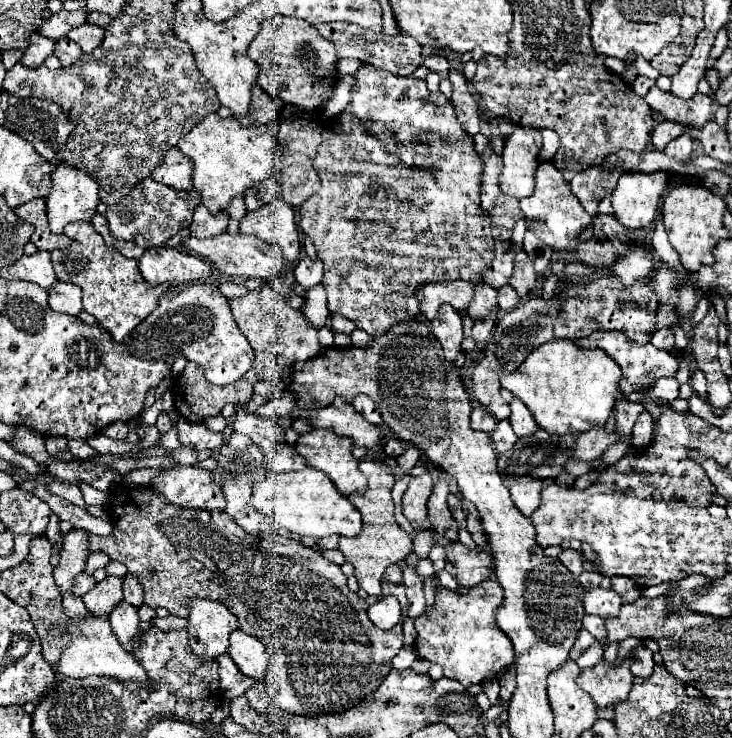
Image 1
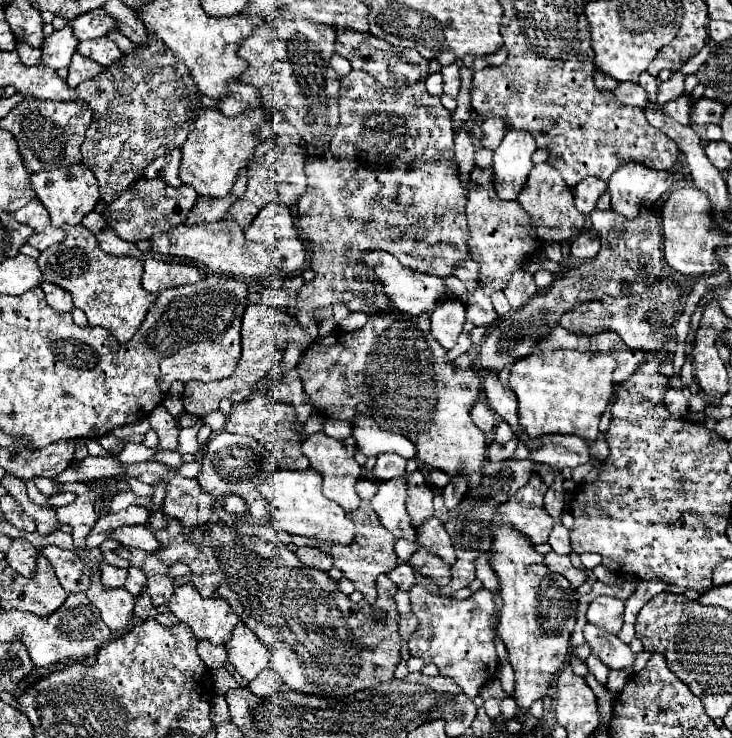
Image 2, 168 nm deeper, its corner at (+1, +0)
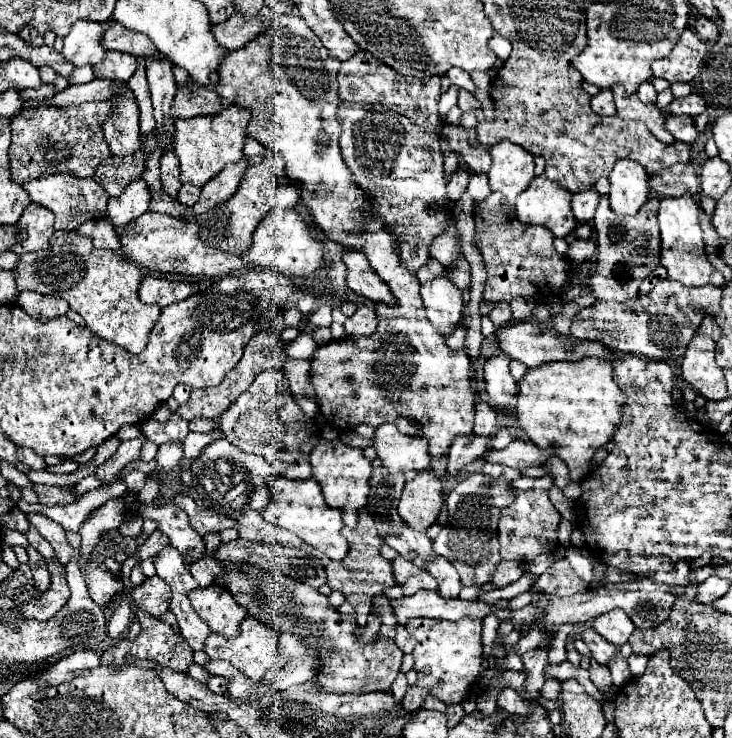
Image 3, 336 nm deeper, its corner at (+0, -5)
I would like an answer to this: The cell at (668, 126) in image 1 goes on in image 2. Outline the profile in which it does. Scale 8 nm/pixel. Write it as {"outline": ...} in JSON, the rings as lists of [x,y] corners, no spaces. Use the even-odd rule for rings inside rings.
{"outline":[[[689,92],[679,96],[677,100],[671,100],[663,106],[663,112],[671,118],[675,118],[679,124],[689,124]]]}

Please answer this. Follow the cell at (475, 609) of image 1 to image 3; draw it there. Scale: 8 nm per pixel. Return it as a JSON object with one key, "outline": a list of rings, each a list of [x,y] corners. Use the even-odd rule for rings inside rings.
{"outline":[[[412,619],[406,629],[416,641],[412,655],[416,661],[414,671],[418,673],[418,681],[408,687],[402,707],[406,711],[422,709],[422,697],[428,693],[446,705],[460,703],[482,671],[482,621],[460,619],[458,623],[452,623],[440,619]]]}

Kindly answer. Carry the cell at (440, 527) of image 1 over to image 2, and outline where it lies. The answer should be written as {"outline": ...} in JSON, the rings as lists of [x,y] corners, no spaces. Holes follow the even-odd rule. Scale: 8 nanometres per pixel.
{"outline":[[[431,516],[427,518],[419,528],[417,528],[417,540],[423,548],[431,550],[433,554],[441,556],[449,566],[453,566],[455,562],[455,548],[453,548],[453,542],[445,530],[445,524]]]}

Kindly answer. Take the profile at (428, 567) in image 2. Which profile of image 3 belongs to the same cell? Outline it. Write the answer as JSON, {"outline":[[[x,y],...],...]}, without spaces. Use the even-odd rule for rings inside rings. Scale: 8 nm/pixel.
{"outline":[[[396,557],[392,561],[392,571],[394,571],[396,585],[402,587],[404,595],[414,595],[420,589],[434,591],[438,587],[436,579],[432,579],[432,575],[426,569],[416,567],[414,563],[410,563],[404,557]]]}

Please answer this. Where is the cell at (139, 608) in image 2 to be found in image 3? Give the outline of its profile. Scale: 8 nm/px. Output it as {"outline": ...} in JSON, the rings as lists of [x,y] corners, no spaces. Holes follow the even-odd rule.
{"outline":[[[152,577],[132,591],[132,599],[154,617],[160,617],[170,607],[170,587],[162,583],[162,579]]]}

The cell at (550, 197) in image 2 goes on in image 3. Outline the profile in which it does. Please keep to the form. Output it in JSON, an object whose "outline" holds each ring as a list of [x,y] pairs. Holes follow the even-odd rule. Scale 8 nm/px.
{"outline":[[[538,175],[532,179],[530,187],[518,195],[516,215],[522,223],[544,225],[554,237],[566,237],[576,227],[570,199],[570,191],[556,181],[550,181],[546,175]]]}

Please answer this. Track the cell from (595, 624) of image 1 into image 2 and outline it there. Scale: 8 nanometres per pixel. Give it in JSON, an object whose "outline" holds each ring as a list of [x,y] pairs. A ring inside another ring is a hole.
{"outline":[[[585,624],[583,632],[585,632],[585,640],[591,646],[593,654],[601,662],[605,662],[609,668],[625,670],[635,664],[637,654],[627,644],[623,644],[615,634],[609,634],[593,624]]]}

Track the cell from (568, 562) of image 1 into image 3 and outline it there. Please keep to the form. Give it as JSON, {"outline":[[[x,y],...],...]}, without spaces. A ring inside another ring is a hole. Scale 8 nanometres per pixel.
{"outline":[[[560,559],[552,563],[544,575],[538,577],[538,581],[530,589],[532,593],[548,593],[558,597],[568,597],[574,593],[588,591],[588,583],[582,581],[570,567],[568,559]]]}

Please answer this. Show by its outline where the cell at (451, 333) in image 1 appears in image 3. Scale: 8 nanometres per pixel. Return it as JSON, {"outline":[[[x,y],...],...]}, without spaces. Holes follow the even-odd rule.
{"outline":[[[448,277],[426,281],[420,291],[430,323],[442,331],[442,335],[452,333],[462,319],[462,291]]]}

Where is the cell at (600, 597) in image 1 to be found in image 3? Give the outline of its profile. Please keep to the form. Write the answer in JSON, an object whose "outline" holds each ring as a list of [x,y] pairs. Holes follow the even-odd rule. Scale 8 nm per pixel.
{"outline":[[[610,611],[606,615],[600,615],[594,619],[592,627],[612,645],[624,645],[628,643],[628,637],[634,631],[634,623],[630,623],[630,617],[624,611]]]}

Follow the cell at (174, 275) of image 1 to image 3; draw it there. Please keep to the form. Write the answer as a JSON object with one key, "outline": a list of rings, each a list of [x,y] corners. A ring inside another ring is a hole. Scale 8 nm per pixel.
{"outline":[[[150,275],[144,277],[138,291],[144,303],[156,303],[160,307],[182,301],[194,293],[198,293],[196,283],[178,283],[178,281],[168,281],[168,279],[156,279]]]}

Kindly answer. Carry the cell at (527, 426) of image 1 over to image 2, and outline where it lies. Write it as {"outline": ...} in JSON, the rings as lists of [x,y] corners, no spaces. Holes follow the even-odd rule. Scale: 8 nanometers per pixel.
{"outline":[[[487,374],[483,388],[485,388],[485,394],[489,396],[487,398],[489,406],[511,426],[513,434],[515,436],[523,434],[525,430],[521,428],[521,424],[517,420],[517,398],[515,398],[513,390],[507,386],[501,386],[501,382],[497,380],[495,374]]]}

